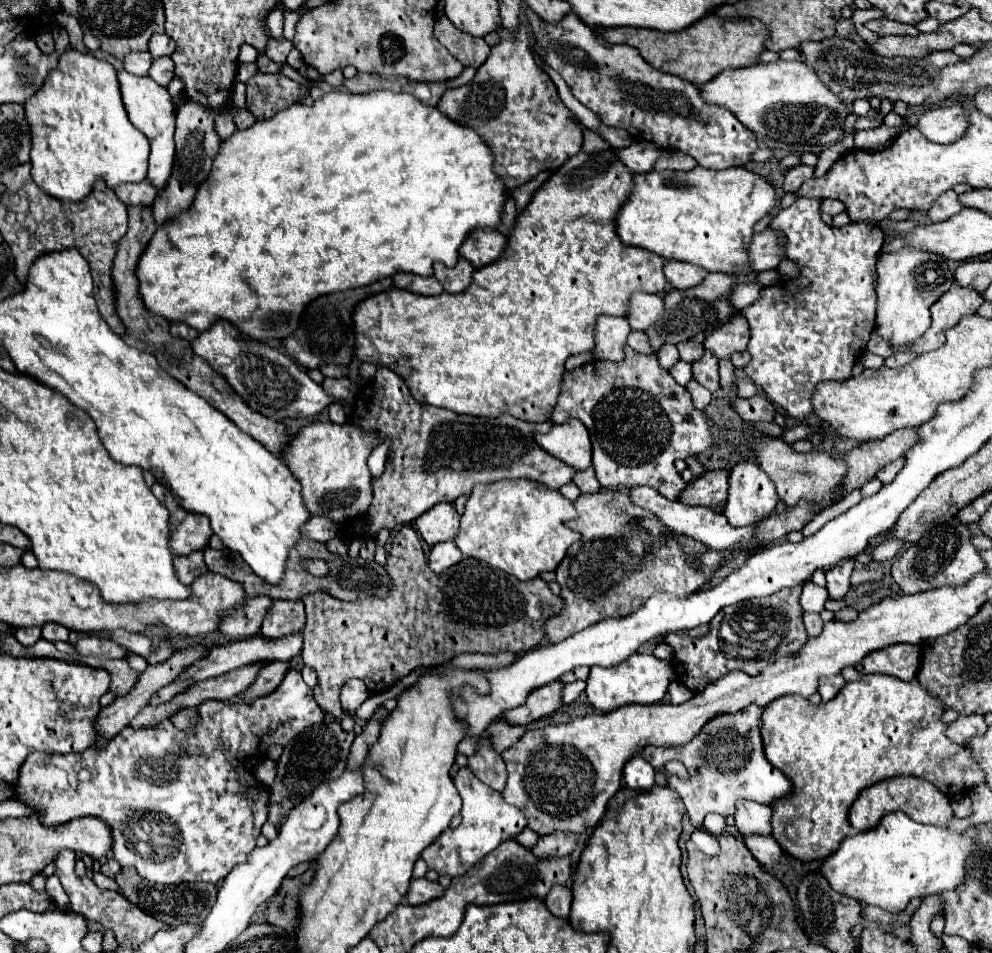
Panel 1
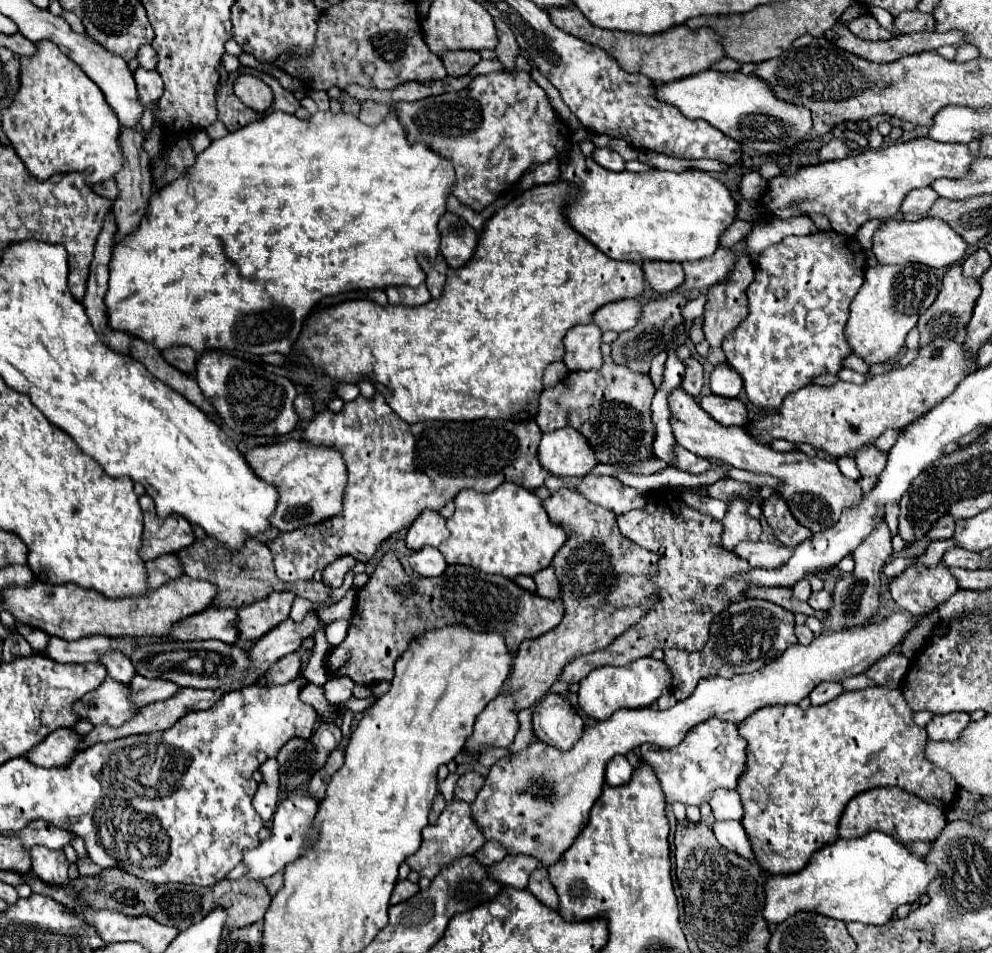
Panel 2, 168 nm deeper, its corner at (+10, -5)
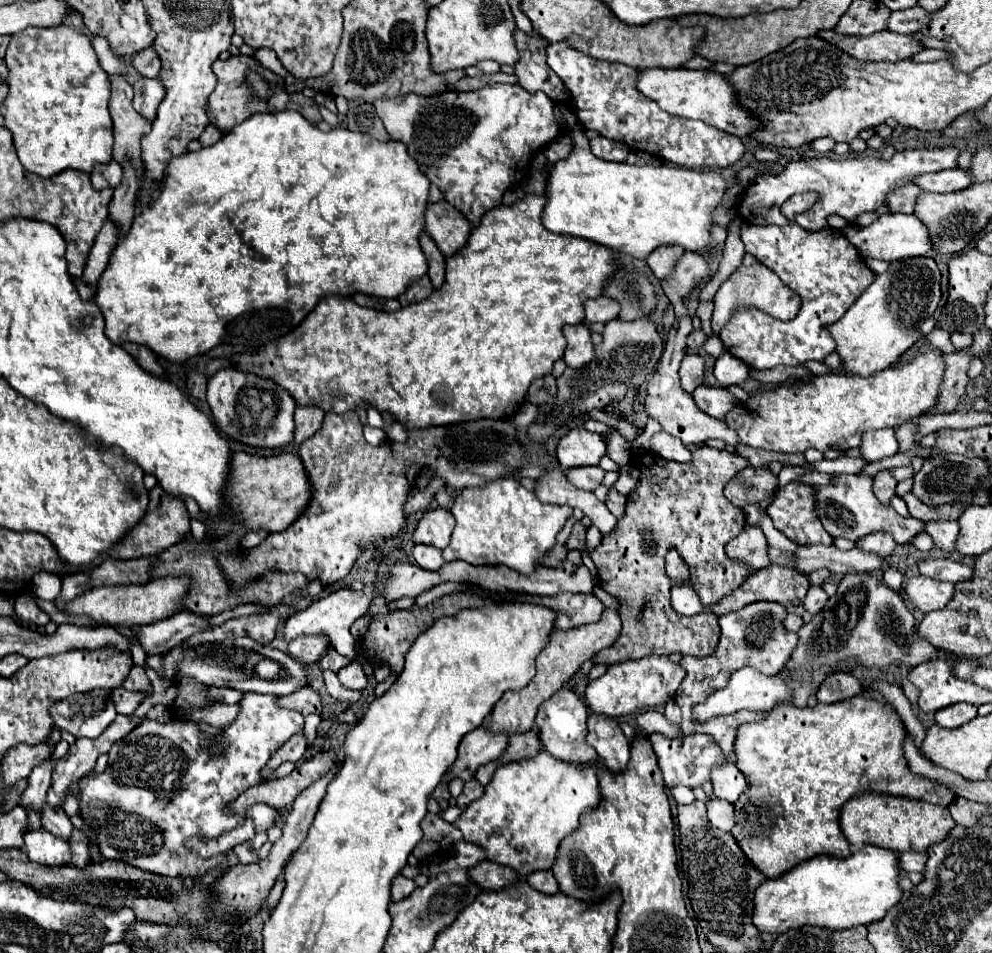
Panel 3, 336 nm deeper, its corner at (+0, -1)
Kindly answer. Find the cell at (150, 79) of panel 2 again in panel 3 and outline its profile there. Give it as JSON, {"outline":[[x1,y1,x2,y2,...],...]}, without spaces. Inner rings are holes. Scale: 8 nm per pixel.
{"outline":[[137,79,133,83,135,89,135,99,133,99,133,107,139,115,143,115,145,119,153,121,157,115,157,105,161,103,165,91,159,79]]}

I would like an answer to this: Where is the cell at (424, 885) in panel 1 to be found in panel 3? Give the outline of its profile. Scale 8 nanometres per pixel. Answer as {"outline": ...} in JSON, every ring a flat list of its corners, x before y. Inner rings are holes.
{"outline":[[397,875,391,883,391,901,401,901,405,897,411,895,411,891,415,889,415,881,413,879,407,879,403,875]]}

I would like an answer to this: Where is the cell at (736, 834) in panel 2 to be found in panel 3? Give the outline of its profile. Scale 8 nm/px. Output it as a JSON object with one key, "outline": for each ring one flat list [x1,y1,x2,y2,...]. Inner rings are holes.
{"outline":[[711,799,707,801,707,819,719,827,721,831,731,831,735,819,733,819,733,805,725,799]]}

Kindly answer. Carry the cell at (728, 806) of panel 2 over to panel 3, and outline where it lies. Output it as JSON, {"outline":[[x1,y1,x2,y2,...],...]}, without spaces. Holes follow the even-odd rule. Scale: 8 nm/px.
{"outline":[[731,761,721,763,721,767,715,765,711,769,711,783,713,783,715,797,725,799,729,803,735,803,747,787,747,781,745,781,743,773]]}

